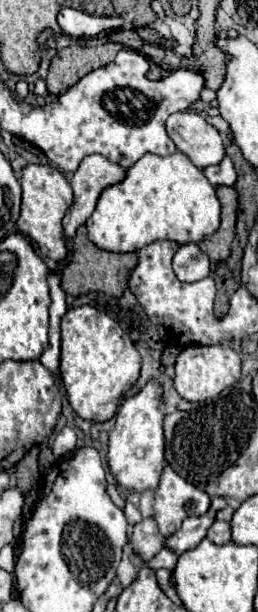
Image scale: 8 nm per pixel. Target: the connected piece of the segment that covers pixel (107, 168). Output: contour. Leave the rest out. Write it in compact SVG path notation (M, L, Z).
M97 154L87 156L79 164L77 172L71 178L73 204L69 206L69 210L63 216L63 240L65 242L71 240L75 230L81 224L85 224L85 220L91 216L101 190L107 188L109 184L117 184L117 180L121 180L121 176L125 176L125 170L121 166L117 166Z

